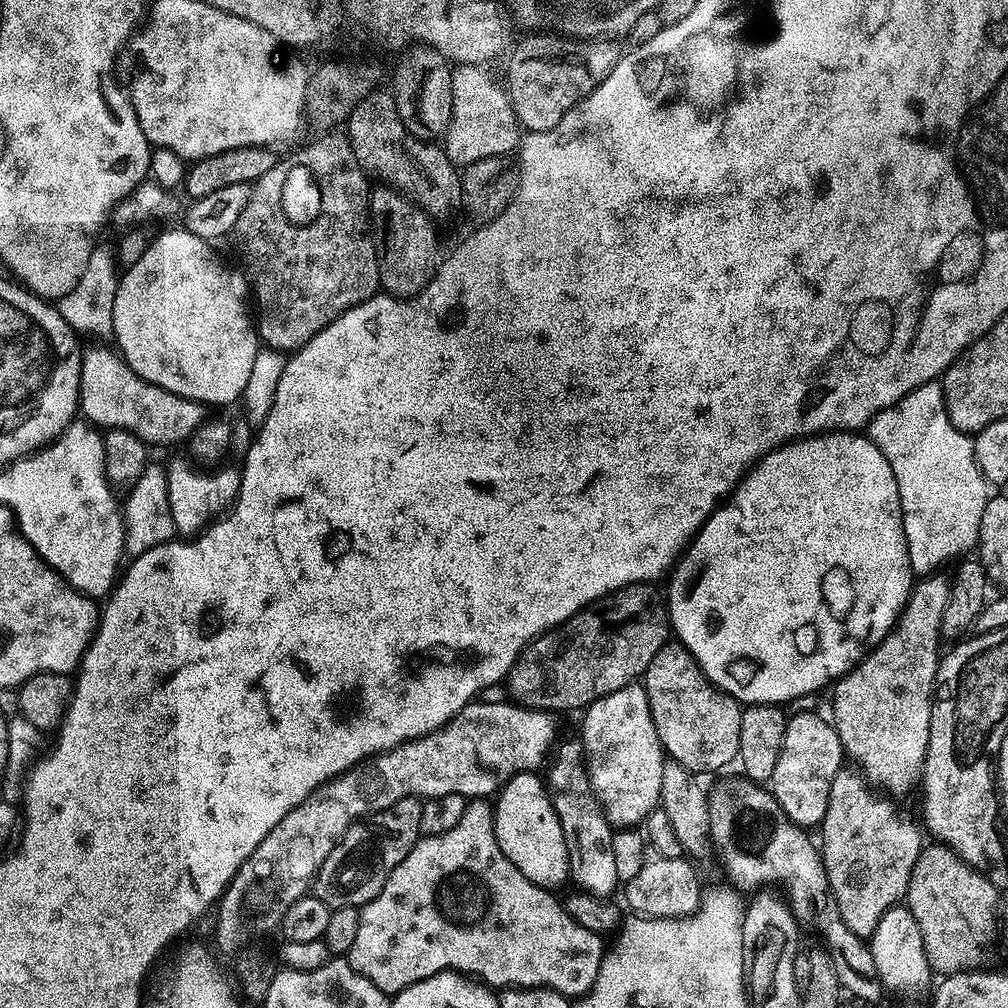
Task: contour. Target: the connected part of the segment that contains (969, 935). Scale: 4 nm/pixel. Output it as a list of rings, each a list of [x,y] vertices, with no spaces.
[[[932,842],[932,845],[921,847],[918,862],[914,862],[912,873],[910,874],[910,886],[906,897],[906,907],[914,914],[914,922],[918,922],[918,930],[922,930],[922,946],[926,946],[926,958],[930,962],[933,973],[941,977],[953,976],[956,972],[970,972],[983,969],[992,960],[992,955],[996,952],[996,911],[1000,908],[1001,889],[995,888],[991,882],[978,870],[974,870],[966,861],[954,850],[950,850],[945,844]]]

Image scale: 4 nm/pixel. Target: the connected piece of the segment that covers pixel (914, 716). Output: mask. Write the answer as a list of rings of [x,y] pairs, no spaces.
[[[933,574],[921,579],[913,587],[904,611],[897,620],[896,627],[888,633],[888,637],[871,649],[868,655],[844,679],[836,681],[831,689],[831,719],[844,747],[845,757],[857,764],[855,767],[869,785],[877,789],[885,788],[889,797],[906,795],[915,784],[917,787],[921,783],[924,774],[924,759],[928,756],[930,742],[930,714],[934,703],[936,669],[942,659],[940,627],[942,614],[946,614],[950,587],[949,581],[943,580],[942,577],[943,575]]]

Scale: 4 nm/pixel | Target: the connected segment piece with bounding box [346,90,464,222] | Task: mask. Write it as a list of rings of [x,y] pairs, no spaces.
[[[377,90],[359,104],[352,113],[348,115],[346,121],[346,135],[348,141],[352,143],[354,158],[360,163],[363,170],[373,181],[381,185],[393,188],[395,192],[411,200],[418,205],[427,216],[431,216],[433,221],[441,222],[447,218],[451,212],[461,211],[464,195],[460,185],[461,173],[452,159],[444,153],[443,147],[439,143],[421,140],[420,137],[412,135],[408,130],[402,117],[396,109],[396,100],[388,90]]]

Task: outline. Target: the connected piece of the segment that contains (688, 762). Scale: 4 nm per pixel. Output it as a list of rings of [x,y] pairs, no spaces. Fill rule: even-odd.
[[[664,644],[644,671],[642,683],[650,702],[654,730],[658,730],[667,759],[676,760],[689,772],[699,774],[716,772],[739,757],[742,705],[706,678],[683,644]]]

